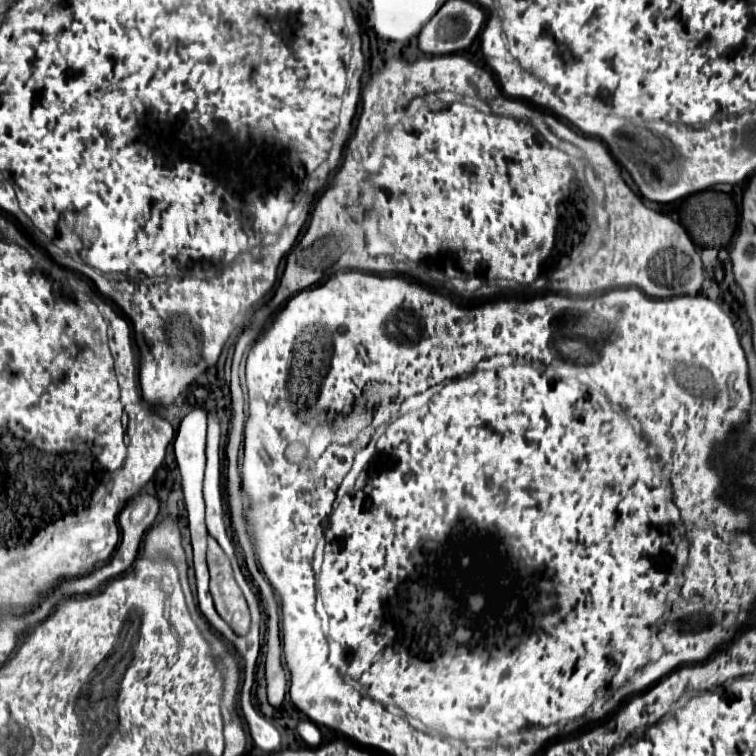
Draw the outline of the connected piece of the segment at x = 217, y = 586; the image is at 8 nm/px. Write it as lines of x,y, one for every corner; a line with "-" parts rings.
214,538
208,542
208,568
210,568
210,594
222,620
238,634
244,636
250,628
250,612
240,586
234,580
230,560

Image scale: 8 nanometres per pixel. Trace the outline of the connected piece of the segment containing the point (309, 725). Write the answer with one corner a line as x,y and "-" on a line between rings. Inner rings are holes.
304,720
298,724
298,734
302,736
302,740
308,744
308,746
318,746
320,744
320,730
316,728
314,722
310,720

